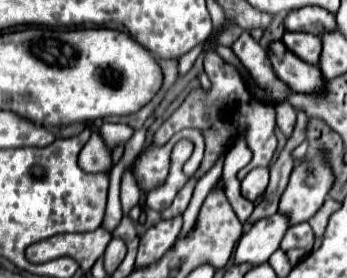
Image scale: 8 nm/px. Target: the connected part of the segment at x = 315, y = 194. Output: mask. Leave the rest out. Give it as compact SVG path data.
M323 152L303 158L293 168L291 180L279 202L279 214L287 216L289 226L307 222L325 202L331 182L331 168L327 166Z

